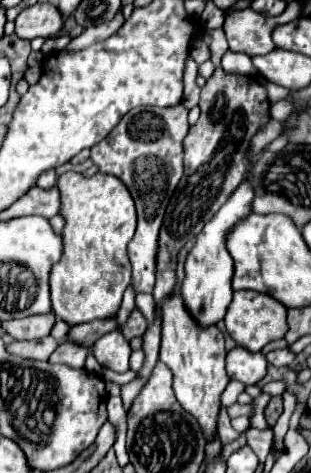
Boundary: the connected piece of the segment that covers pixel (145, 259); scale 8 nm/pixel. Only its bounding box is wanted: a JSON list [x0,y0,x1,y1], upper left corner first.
[92,105,188,293]

